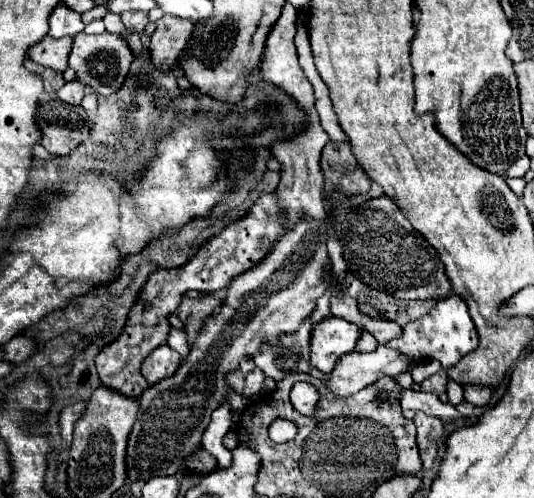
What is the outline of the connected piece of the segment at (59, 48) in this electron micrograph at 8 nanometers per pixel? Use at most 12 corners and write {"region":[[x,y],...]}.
{"region":[[46,36],[28,50],[28,58],[64,72],[72,38]]}

